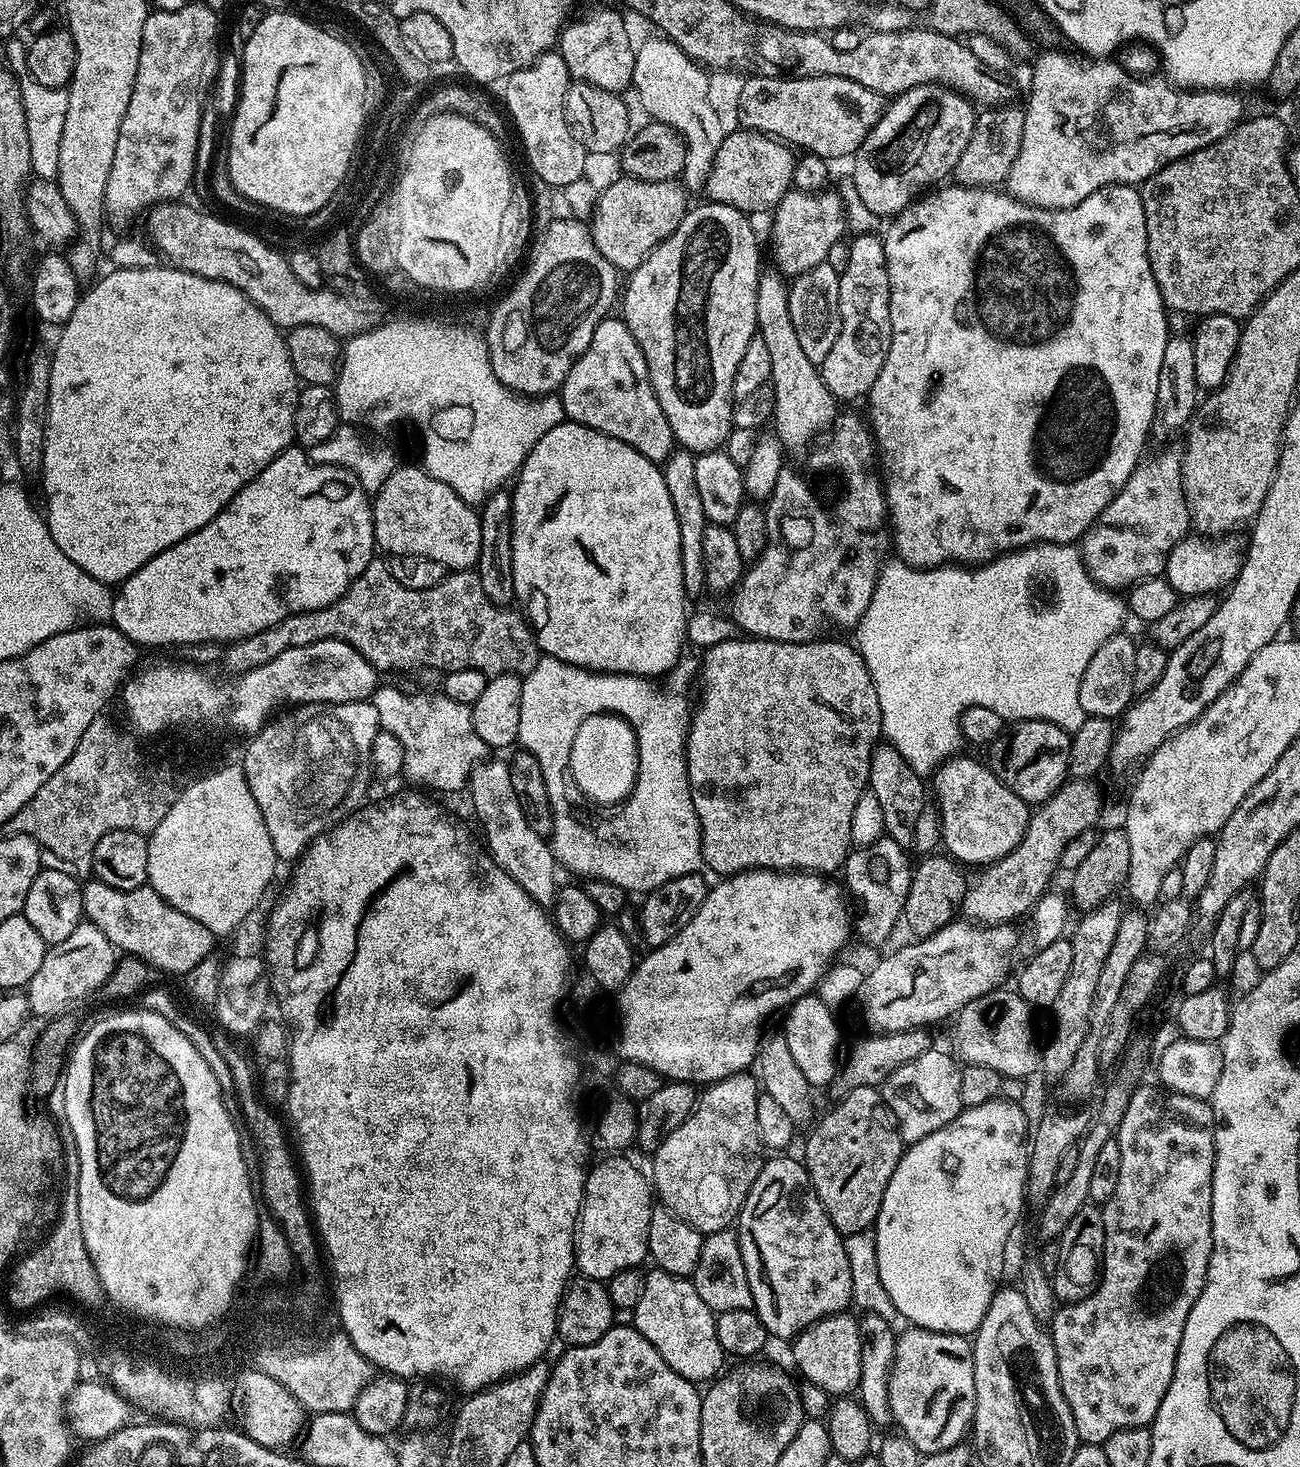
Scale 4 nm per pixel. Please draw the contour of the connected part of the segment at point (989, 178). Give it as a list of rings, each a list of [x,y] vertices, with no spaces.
[[[1012,102],[1005,103],[1003,106],[985,107],[977,115],[970,146],[966,146],[962,158],[958,158],[958,166],[954,173],[955,183],[965,188],[1003,185],[1014,166],[1014,160],[1019,156],[1023,129],[1023,107],[1015,108]]]

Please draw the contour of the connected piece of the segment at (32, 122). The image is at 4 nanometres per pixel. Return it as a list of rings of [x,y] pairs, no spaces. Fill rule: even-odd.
[[[18,36],[11,37],[5,43],[7,46],[6,57],[4,58],[8,67],[19,77],[20,88],[23,91],[23,105],[26,108],[27,133],[30,134],[32,171],[37,179],[51,180],[55,179],[58,170],[62,132],[65,129],[66,112],[69,110],[69,96],[65,89],[44,86],[30,75],[27,43],[25,41],[22,42],[20,39],[21,37]]]

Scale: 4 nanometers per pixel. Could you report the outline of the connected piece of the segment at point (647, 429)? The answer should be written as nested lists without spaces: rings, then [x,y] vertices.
[[[605,318],[594,330],[594,338],[590,338],[590,346],[576,359],[570,374],[559,389],[559,399],[564,401],[565,417],[573,424],[584,424],[607,436],[618,438],[634,450],[638,450],[654,463],[663,465],[674,450],[674,437],[670,430],[670,422],[666,422],[666,414],[662,414],[662,406],[652,389],[650,374],[646,366],[646,358],[630,330],[624,325],[623,319]]]

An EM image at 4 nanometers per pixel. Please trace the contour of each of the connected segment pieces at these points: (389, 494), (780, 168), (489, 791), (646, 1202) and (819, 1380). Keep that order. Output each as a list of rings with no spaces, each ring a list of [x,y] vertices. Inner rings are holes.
[[[399,465],[372,500],[376,545],[390,556],[420,556],[440,562],[449,571],[473,569],[481,553],[479,511],[462,501],[444,482],[416,466]]]
[[[729,131],[718,154],[714,166],[706,178],[703,195],[714,204],[732,204],[742,213],[764,212],[775,209],[787,192],[793,187],[792,175],[796,169],[797,157],[792,156],[789,145],[760,132]]]
[[[481,759],[470,777],[472,808],[484,827],[483,839],[487,851],[500,868],[506,870],[506,874],[510,874],[510,878],[514,878],[514,882],[518,882],[518,886],[522,886],[522,890],[526,890],[526,894],[530,894],[530,898],[534,898],[541,908],[551,909],[556,901],[558,887],[556,857],[552,854],[549,841],[530,830],[530,822],[526,822],[518,794],[514,794],[514,782],[510,780],[507,763],[503,759],[488,759]]]
[[[612,1154],[607,1158],[608,1160],[600,1160],[591,1165],[587,1169],[584,1177],[584,1197],[582,1198],[582,1206],[580,1207],[580,1219],[576,1222],[576,1258],[574,1261],[575,1267],[578,1269],[579,1275],[589,1276],[601,1282],[607,1282],[611,1276],[618,1274],[627,1268],[640,1268],[643,1265],[643,1260],[649,1259],[648,1254],[648,1235],[650,1234],[650,1214],[654,1207],[654,1185],[647,1175],[644,1176],[631,1164],[628,1160],[623,1160],[623,1155]]]
[[[843,1311],[824,1316],[798,1333],[790,1344],[792,1360],[797,1370],[804,1375],[803,1379],[818,1386],[832,1398],[849,1395],[859,1385],[862,1374],[860,1326],[857,1317],[848,1315],[847,1311]]]

